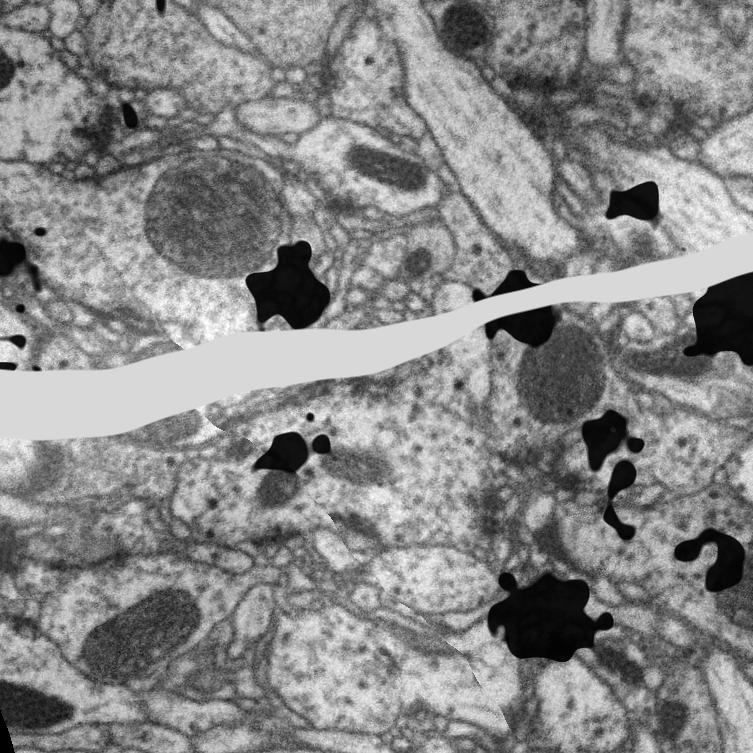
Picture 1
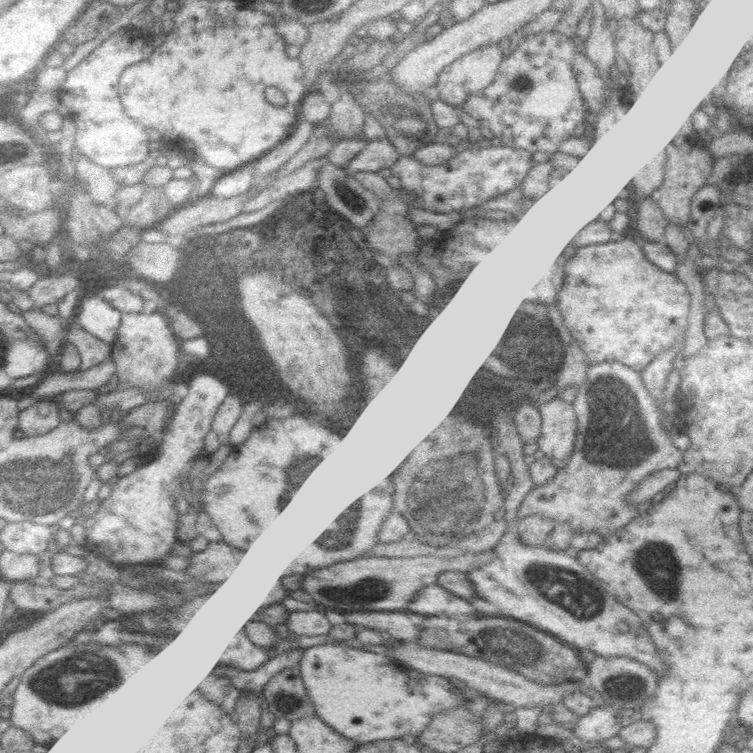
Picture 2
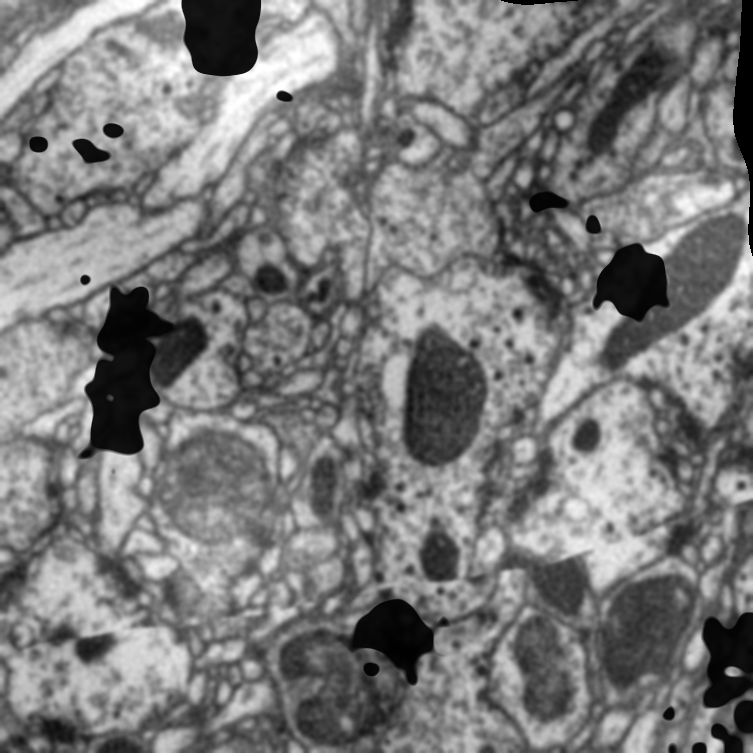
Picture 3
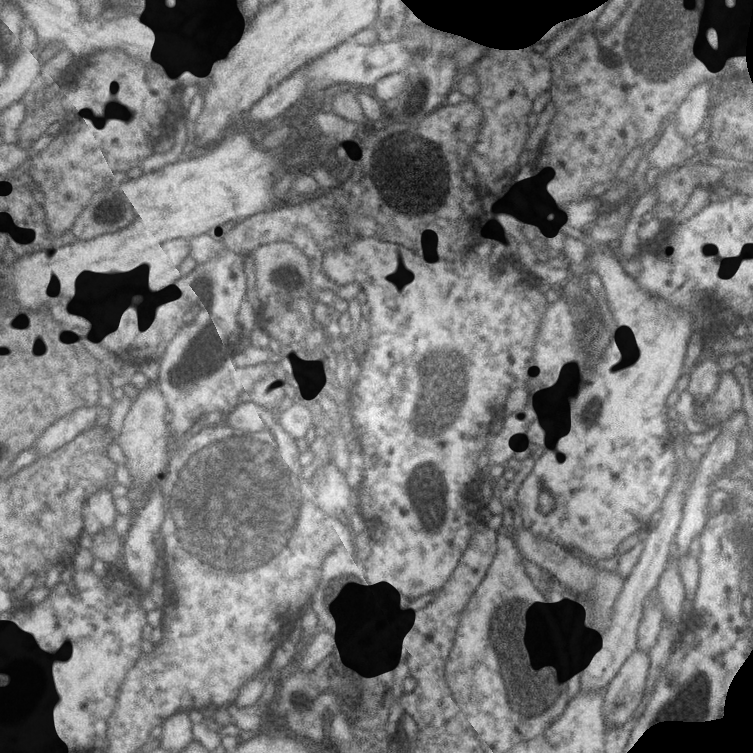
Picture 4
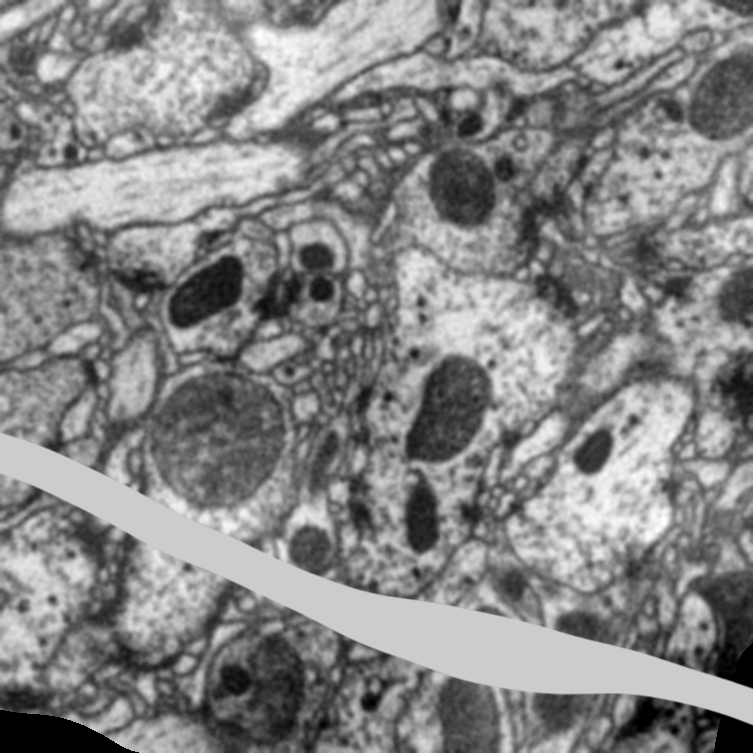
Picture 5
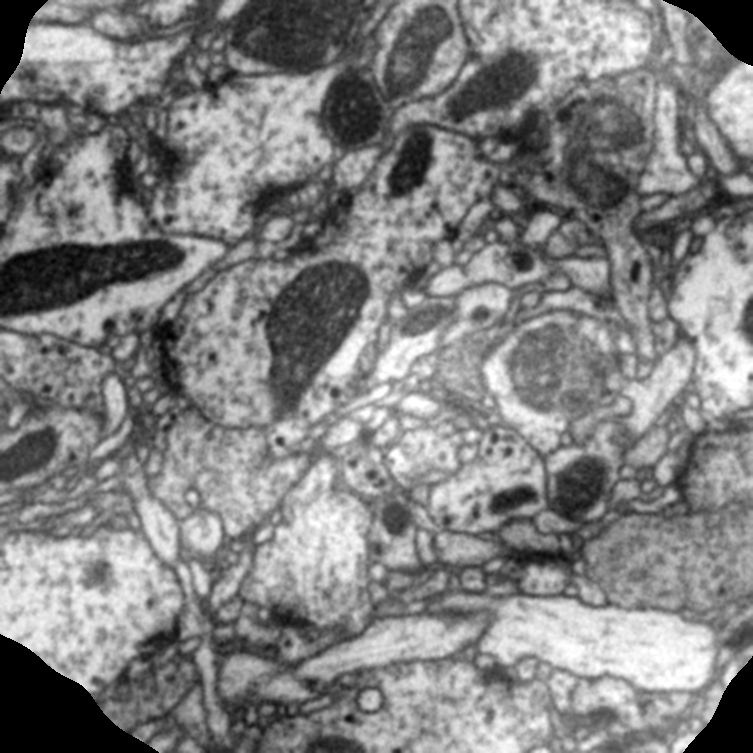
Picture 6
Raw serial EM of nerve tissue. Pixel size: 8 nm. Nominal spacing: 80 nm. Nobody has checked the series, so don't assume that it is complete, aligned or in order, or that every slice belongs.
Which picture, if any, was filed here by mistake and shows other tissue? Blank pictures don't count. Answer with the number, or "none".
2

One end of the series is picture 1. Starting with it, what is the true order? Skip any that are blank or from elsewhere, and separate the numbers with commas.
1, 4, 5, 3, 6

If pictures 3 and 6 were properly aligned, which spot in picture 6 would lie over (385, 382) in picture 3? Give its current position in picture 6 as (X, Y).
(357, 361)

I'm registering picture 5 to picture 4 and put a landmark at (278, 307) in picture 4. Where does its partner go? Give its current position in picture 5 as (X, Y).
(306, 287)

